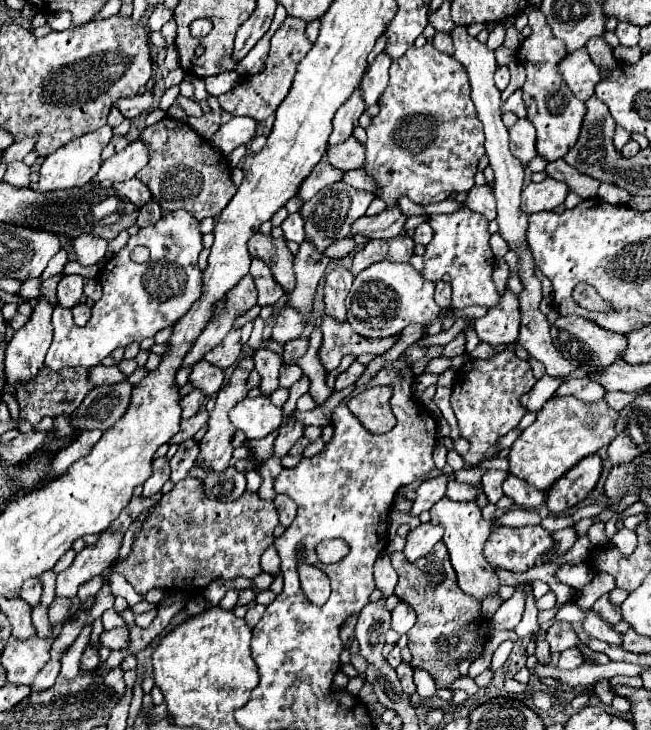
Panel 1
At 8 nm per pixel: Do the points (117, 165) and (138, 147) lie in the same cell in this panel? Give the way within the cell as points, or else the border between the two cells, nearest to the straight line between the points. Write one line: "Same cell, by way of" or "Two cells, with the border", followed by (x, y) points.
Same cell, by way of (128, 154)

